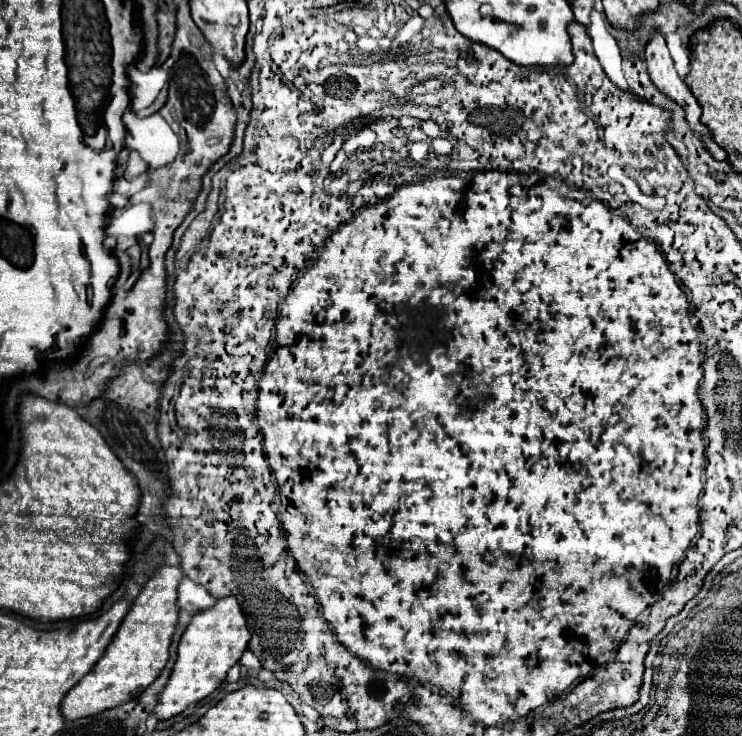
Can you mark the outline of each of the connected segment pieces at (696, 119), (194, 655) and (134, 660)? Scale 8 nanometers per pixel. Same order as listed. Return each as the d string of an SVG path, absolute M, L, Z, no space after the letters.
M654 30L650 34L650 40L648 40L646 52L644 52L644 60L648 64L650 78L652 78L654 86L658 86L658 90L662 90L662 94L666 94L668 98L682 104L682 108L686 110L686 118L690 122L690 128L702 136L702 142L706 142L708 150L714 154L714 158L718 158L718 160L726 158L726 152L712 140L710 128L700 122L700 114L702 114L700 104L694 98L694 94L690 92L690 88L684 84L684 80L678 76L674 62L668 54L666 40L658 30Z
M234 596L220 598L212 608L198 612L180 638L178 660L166 688L158 696L158 706L154 714L160 720L168 720L186 710L190 704L196 704L210 692L214 692L218 684L226 678L228 670L240 660L242 652L248 648L248 642L250 632L246 626L246 618Z
M162 564L144 584L100 662L96 662L96 666L62 700L62 714L66 720L94 716L102 710L132 700L160 676L168 662L168 648L178 624L180 580L182 572L178 566Z

